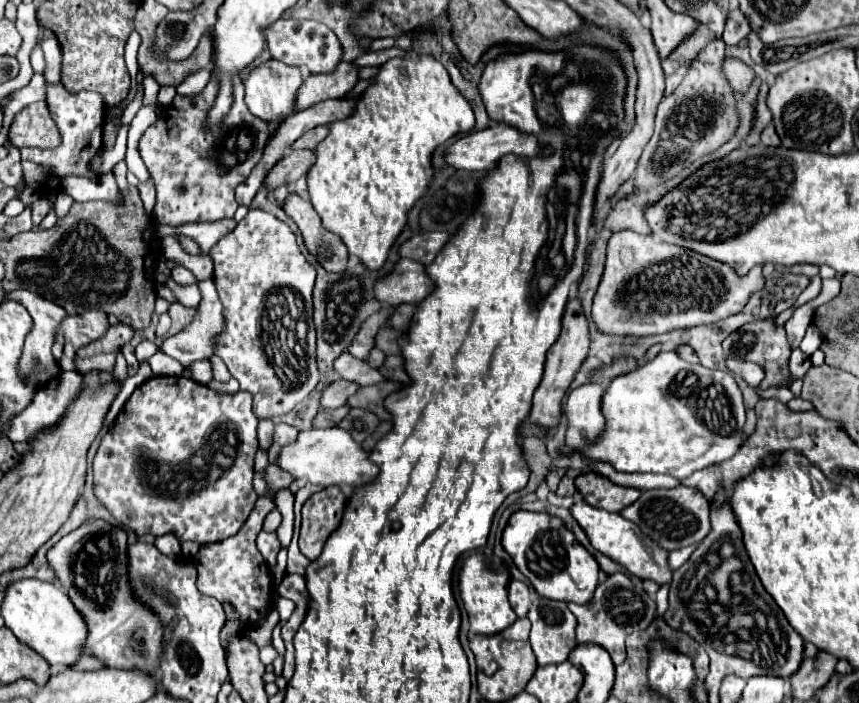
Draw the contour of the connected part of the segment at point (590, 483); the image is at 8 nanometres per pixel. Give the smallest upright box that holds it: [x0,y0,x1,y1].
[574,471,640,511]

